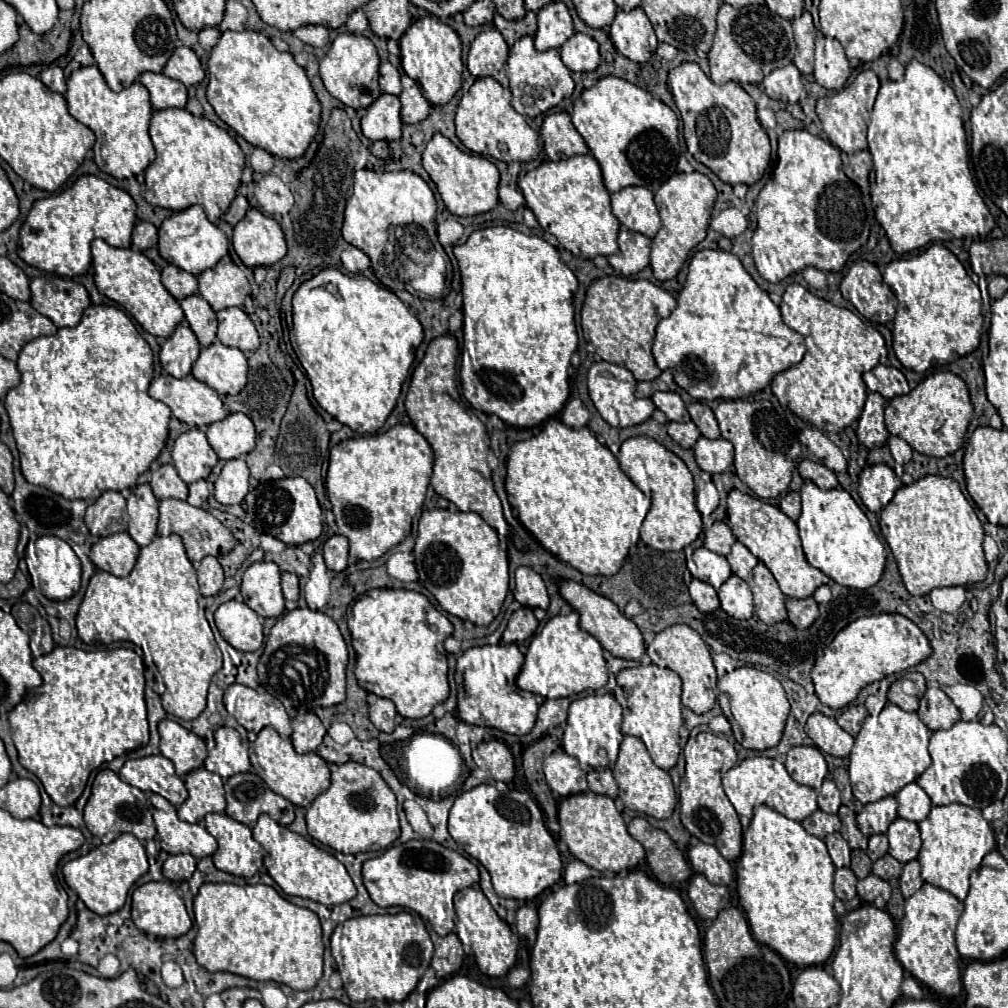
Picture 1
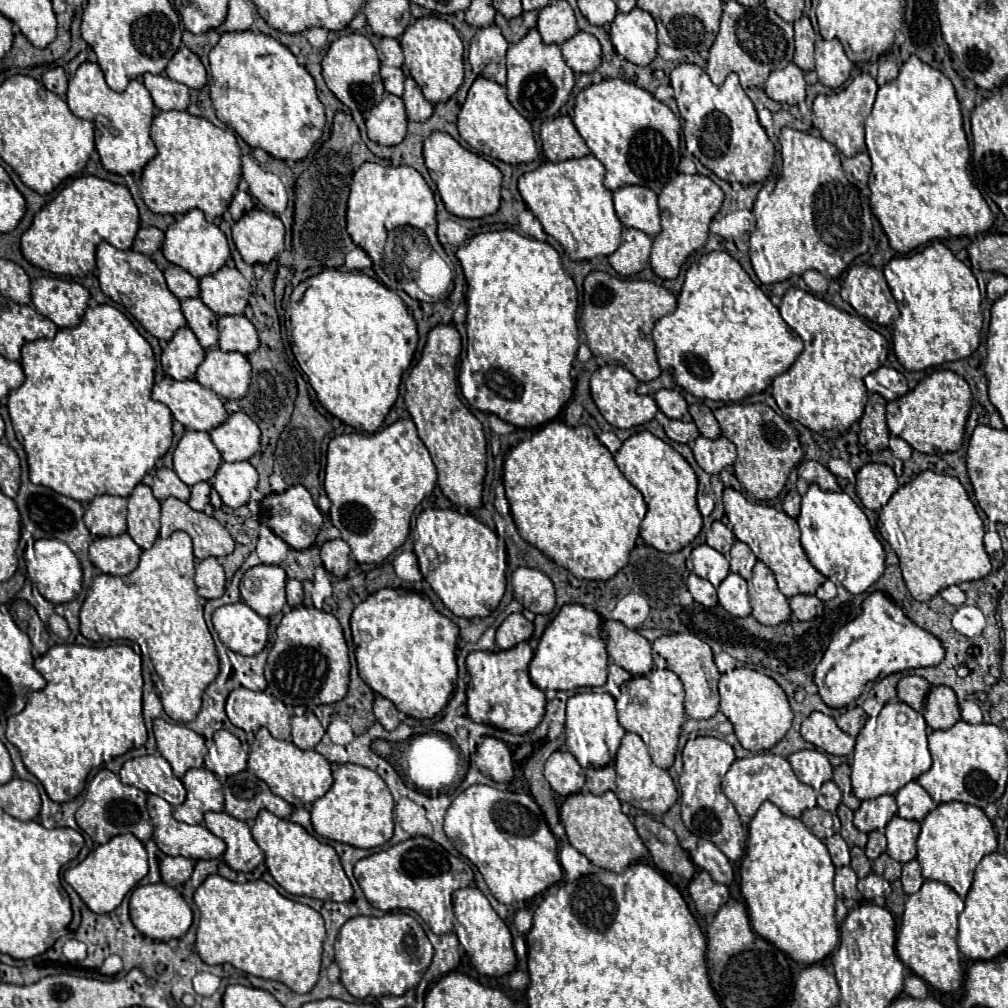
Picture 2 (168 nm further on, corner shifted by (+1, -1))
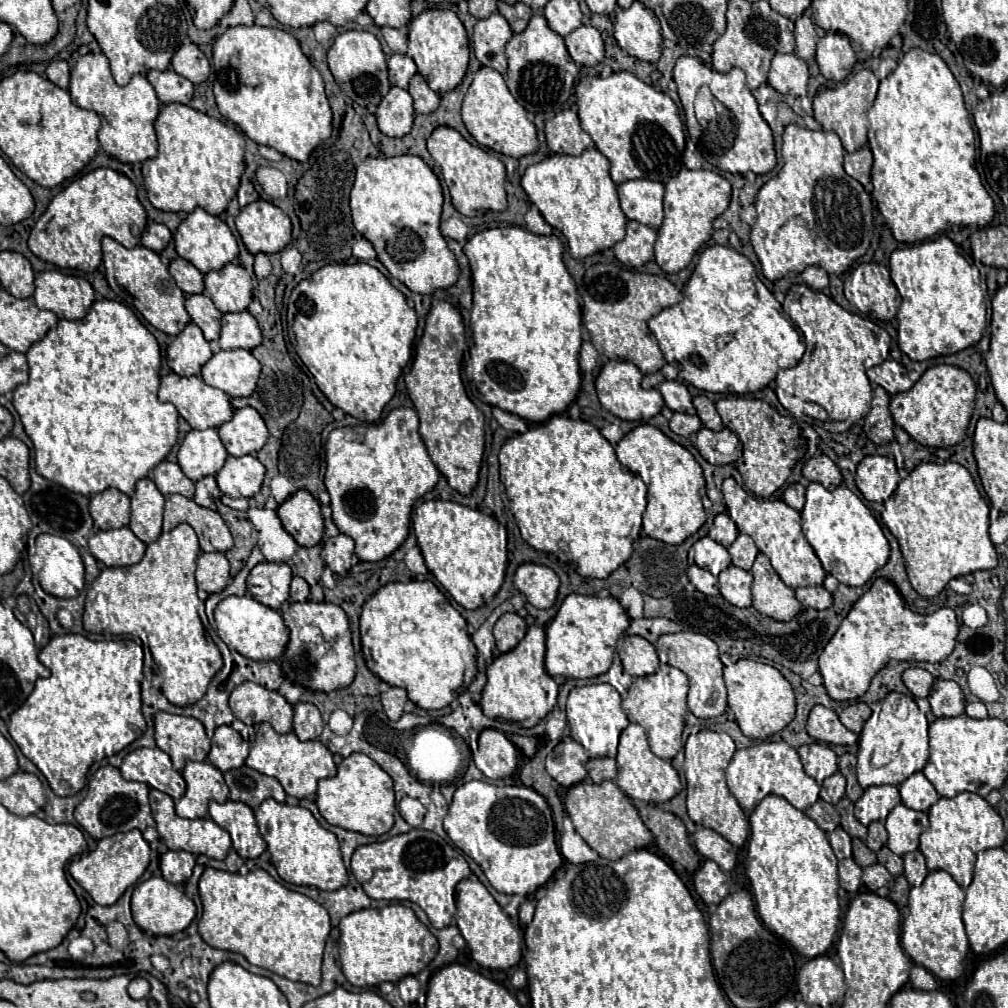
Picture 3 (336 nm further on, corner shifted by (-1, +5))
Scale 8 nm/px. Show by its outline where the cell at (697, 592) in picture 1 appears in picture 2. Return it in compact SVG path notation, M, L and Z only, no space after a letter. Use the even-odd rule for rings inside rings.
M691 573L687 579L687 589L693 595L693 599L697 603L701 603L703 607L715 607L717 605L717 591L707 579L701 579L701 577Z

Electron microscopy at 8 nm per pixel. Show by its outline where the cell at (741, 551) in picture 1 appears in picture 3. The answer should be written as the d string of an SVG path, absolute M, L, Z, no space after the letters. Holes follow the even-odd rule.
M741 533L741 535L733 541L733 545L729 547L729 555L731 555L733 565L735 565L735 567L741 567L741 569L745 569L745 571L751 569L751 565L753 565L753 561L755 561L757 553L759 553L759 551L757 551L753 539L751 539L749 535L743 535L743 533Z

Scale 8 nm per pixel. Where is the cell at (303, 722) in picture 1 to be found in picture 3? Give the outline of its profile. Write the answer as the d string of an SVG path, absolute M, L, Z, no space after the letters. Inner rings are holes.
M297 703L293 717L293 731L301 741L319 739L319 733L323 731L323 719L319 709L313 703Z

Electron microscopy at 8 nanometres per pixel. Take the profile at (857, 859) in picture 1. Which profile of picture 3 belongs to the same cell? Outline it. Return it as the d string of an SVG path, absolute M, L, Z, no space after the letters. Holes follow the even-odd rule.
M853 839L853 859L861 867L867 867L867 865L873 865L877 861L877 855L861 839Z

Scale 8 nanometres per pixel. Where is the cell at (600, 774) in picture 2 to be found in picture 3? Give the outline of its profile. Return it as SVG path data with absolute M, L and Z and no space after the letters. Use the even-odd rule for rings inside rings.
M601 757L601 759L589 759L587 761L587 771L589 771L589 777L593 783L599 783L599 781L615 781L617 777L617 765L615 765L615 759L609 759L609 757Z

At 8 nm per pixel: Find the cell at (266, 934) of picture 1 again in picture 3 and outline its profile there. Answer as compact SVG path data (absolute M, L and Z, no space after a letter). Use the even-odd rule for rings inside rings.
M205 869L199 879L199 897L203 903L199 935L207 945L241 953L249 963L291 981L321 983L321 959L331 923L329 913L317 901L289 891L263 869L247 875Z

